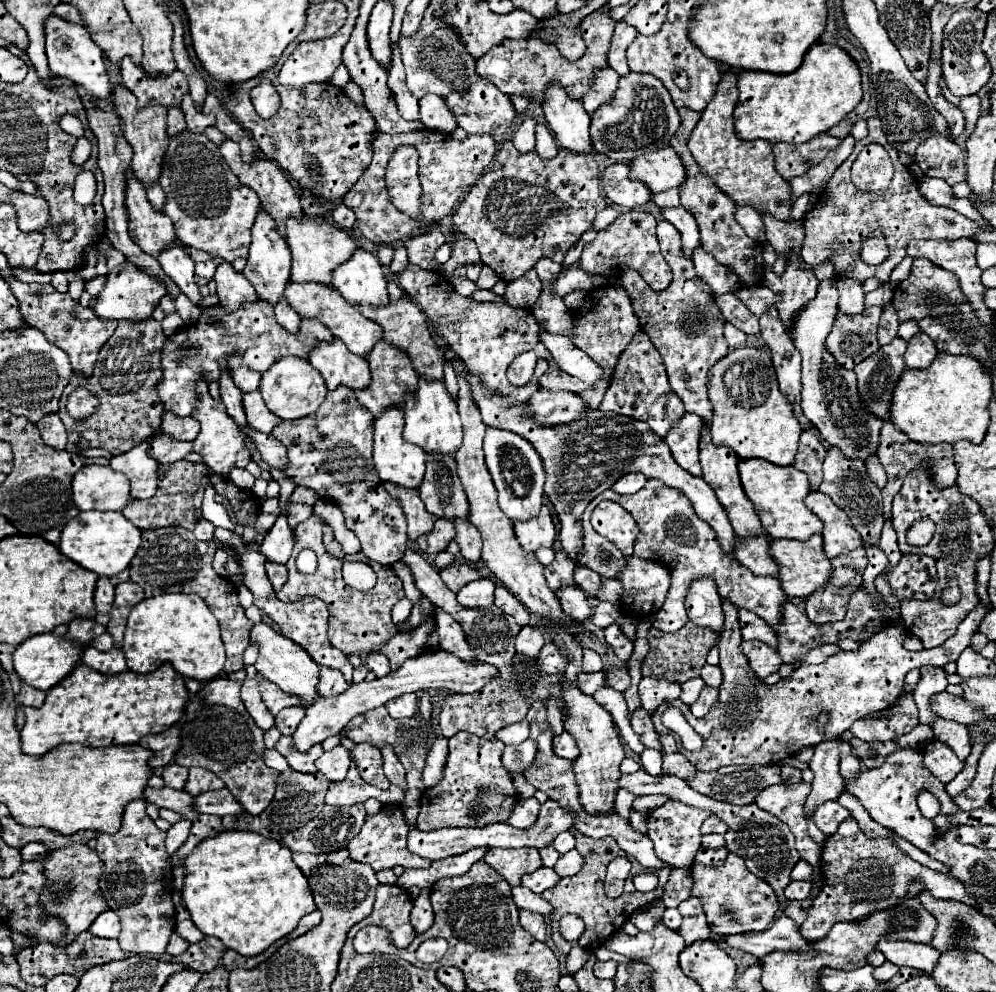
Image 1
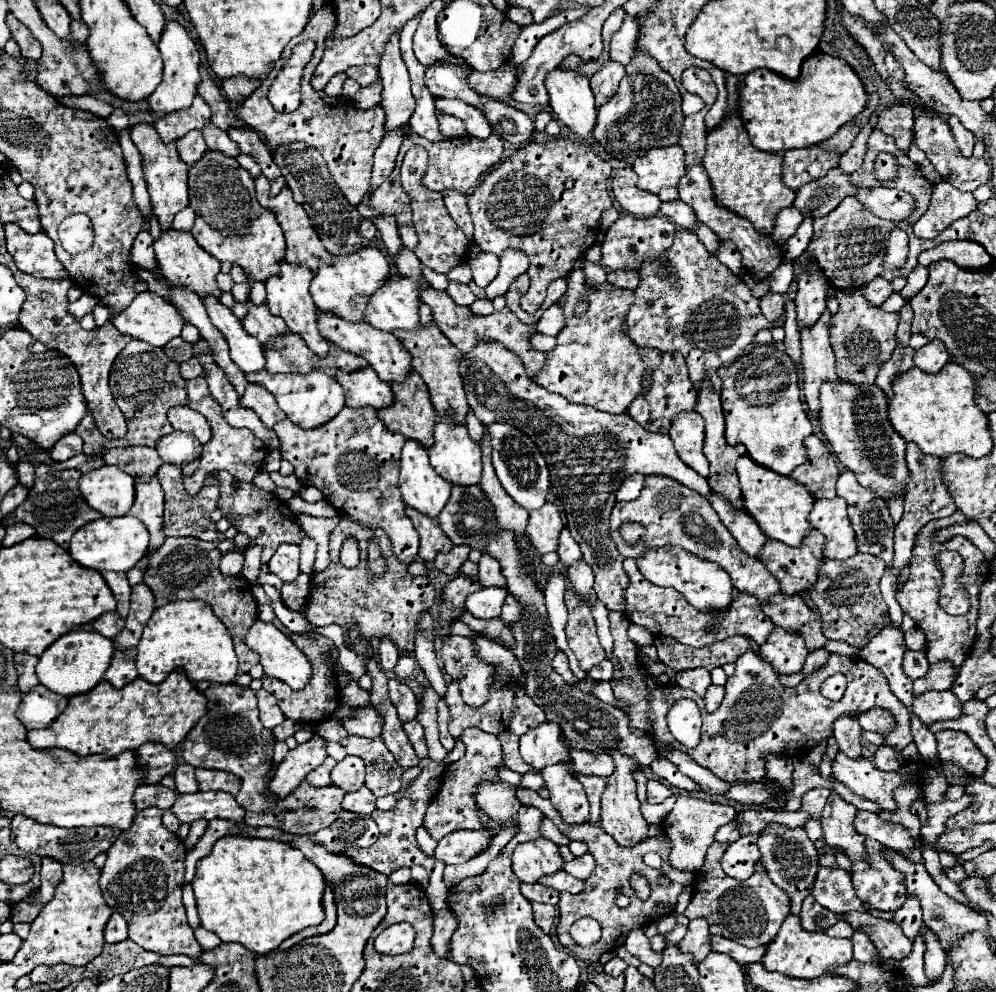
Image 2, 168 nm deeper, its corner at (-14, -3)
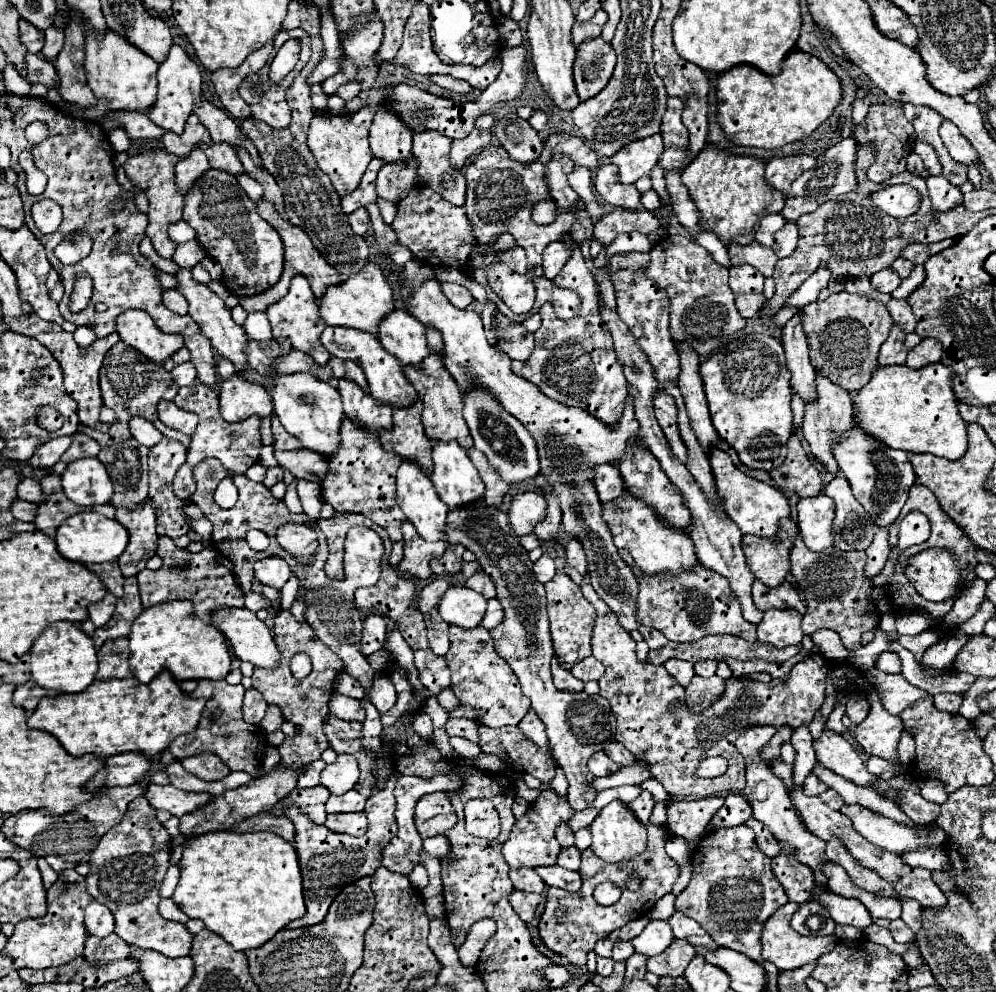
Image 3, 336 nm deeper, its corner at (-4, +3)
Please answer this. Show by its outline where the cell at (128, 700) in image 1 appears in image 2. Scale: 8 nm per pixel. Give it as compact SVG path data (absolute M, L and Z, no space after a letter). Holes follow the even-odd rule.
M177 669L159 685L135 679L127 687L115 689L111 683L101 681L93 691L71 697L69 705L55 723L51 723L51 727L29 731L27 739L35 749L61 747L77 753L79 757L93 753L117 757L123 751L135 751L143 743L161 743L175 749L205 713L205 695L191 685L183 671Z

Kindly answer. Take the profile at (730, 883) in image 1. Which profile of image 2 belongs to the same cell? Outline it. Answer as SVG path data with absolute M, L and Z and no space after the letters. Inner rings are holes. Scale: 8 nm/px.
M713 843L707 849L703 867L695 873L695 891L691 905L687 907L685 915L689 919L707 919L709 931L713 935L723 935L731 941L743 943L745 947L759 947L769 945L771 939L779 933L781 923L791 913L789 911L789 899L787 893L771 879L767 879L767 871L763 871L763 863L755 865L755 873L747 881L737 881L721 869L721 857L727 851L729 845L725 843Z

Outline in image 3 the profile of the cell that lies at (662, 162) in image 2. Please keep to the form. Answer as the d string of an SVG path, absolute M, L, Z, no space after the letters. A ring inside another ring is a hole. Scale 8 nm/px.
M651 135L645 139L633 141L627 147L623 147L621 151L617 151L611 157L611 163L615 163L619 167L621 183L631 185L639 177L649 175L653 171L653 167L659 163L663 149L665 149L663 139L659 135Z

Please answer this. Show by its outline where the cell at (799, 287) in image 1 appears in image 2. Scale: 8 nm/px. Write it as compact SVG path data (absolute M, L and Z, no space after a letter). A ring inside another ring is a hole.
M825 311L811 329L801 331L801 351L803 351L803 367L805 367L803 395L815 419L819 419L821 383L839 381L835 373L835 355L829 345L829 323L827 323L829 319L831 319L831 313Z

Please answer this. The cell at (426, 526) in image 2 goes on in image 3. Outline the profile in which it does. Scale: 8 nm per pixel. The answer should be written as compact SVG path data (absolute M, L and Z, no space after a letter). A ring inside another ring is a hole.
M403 521L401 527L403 527L403 537L405 537L405 557L397 565L397 569L407 571L413 577L427 579L431 575L429 561L433 557L439 557L447 549L447 543L445 541L425 541L423 537L415 533L409 521Z

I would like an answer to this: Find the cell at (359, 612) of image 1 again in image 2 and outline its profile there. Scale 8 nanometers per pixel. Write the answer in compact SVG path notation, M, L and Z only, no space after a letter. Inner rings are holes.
M343 517L337 523L337 527L333 529L331 539L329 539L331 565L321 573L313 573L311 591L307 597L307 619L313 625L337 623L345 629L345 635L349 629L359 627L359 631L365 639L389 637L399 649L405 649L411 653L415 649L413 643L415 643L415 633L419 629L419 619L435 603L435 587L429 581L429 577L413 577L409 573L407 565L403 565L395 559L395 555L391 551L391 541L387 539L385 531L369 529L369 533L371 535L375 533L375 537L381 545L381 551L387 559L387 573L383 577L377 577L371 581L367 577L365 563L361 563L353 569L347 569L345 565L341 565L341 561L339 561L341 545L347 539L359 535L359 525L355 523L355 519Z

